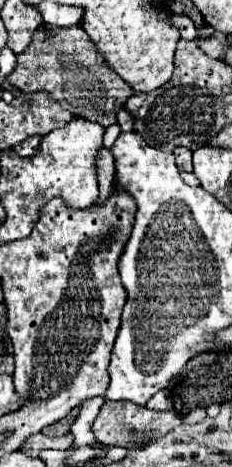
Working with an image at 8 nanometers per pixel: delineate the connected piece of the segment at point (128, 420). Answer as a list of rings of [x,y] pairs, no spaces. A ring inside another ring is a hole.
[[[105,400],[99,416],[93,422],[93,434],[103,444],[137,450],[137,448],[147,446],[149,442],[161,438],[163,434],[167,434],[169,430],[173,430],[179,424],[181,424],[181,416],[177,412],[155,412],[155,410],[145,408],[145,406],[135,406],[133,402]]]

